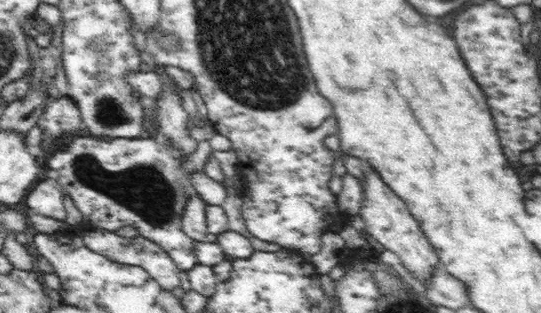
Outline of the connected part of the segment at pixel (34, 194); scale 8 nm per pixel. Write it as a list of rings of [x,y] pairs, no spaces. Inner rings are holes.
[[[48,179],[33,187],[28,193],[26,203],[43,216],[50,216],[63,222],[66,214],[62,199],[63,192],[58,182],[54,183],[52,179]]]

